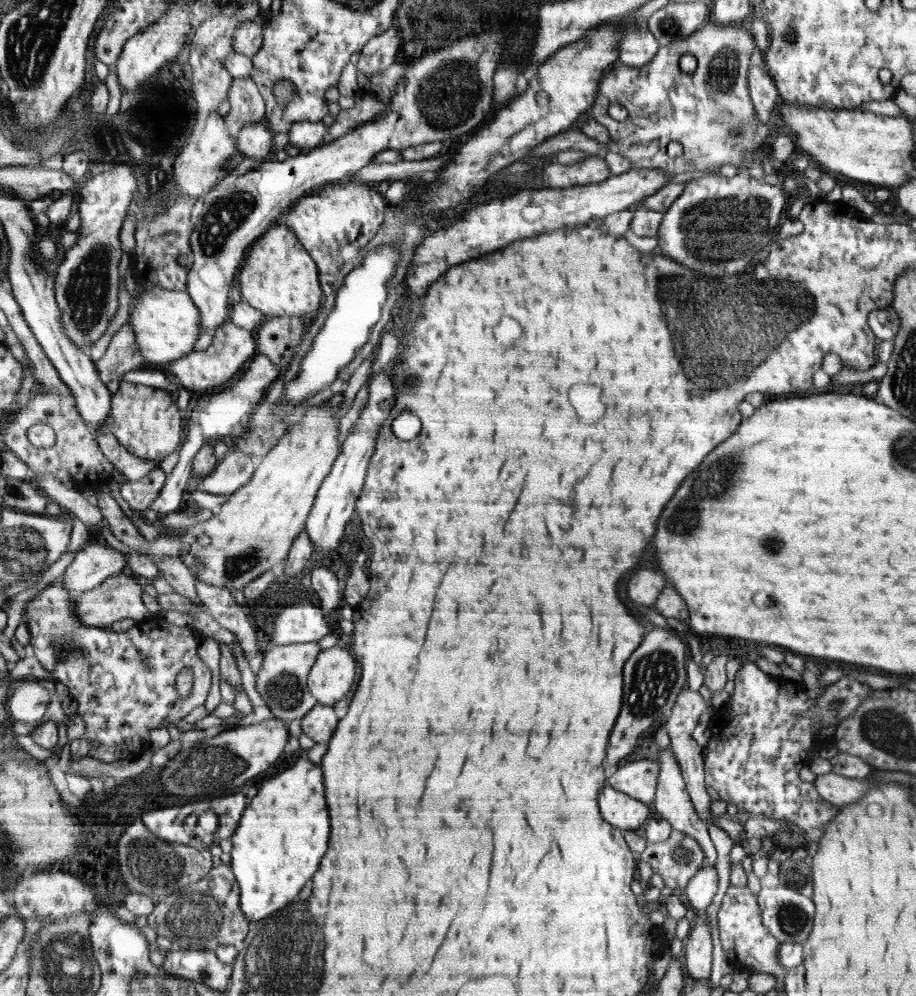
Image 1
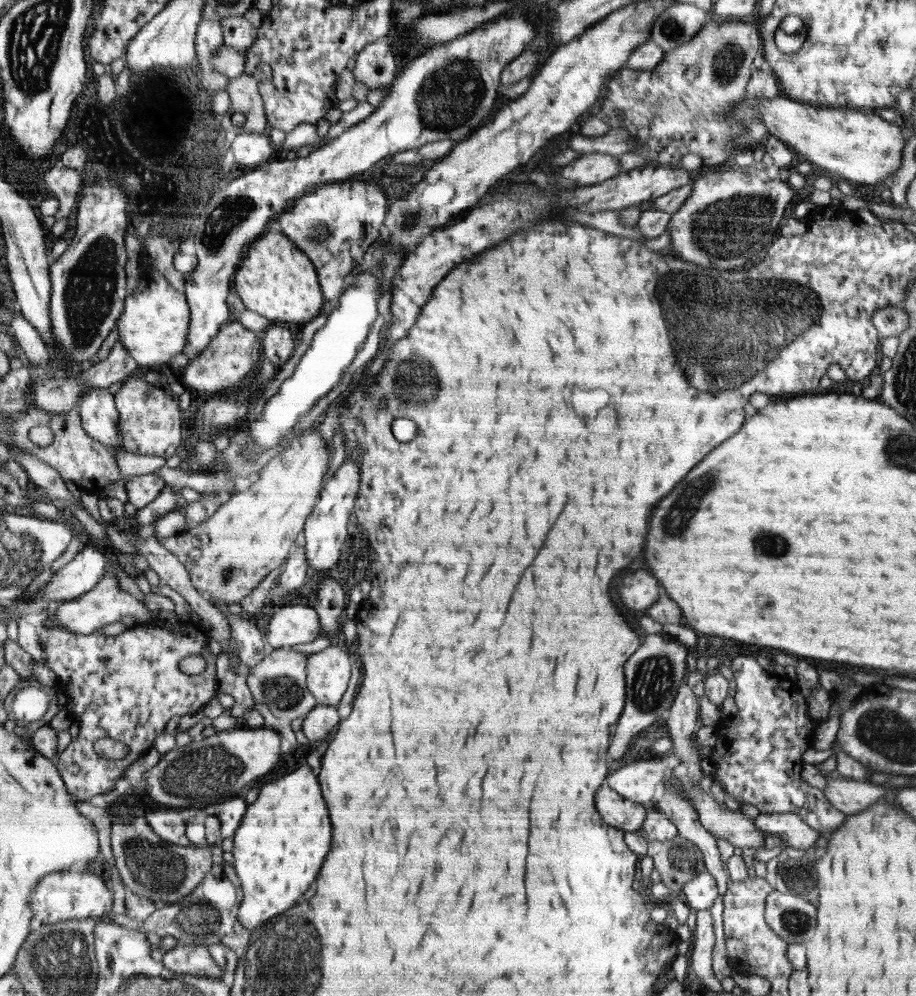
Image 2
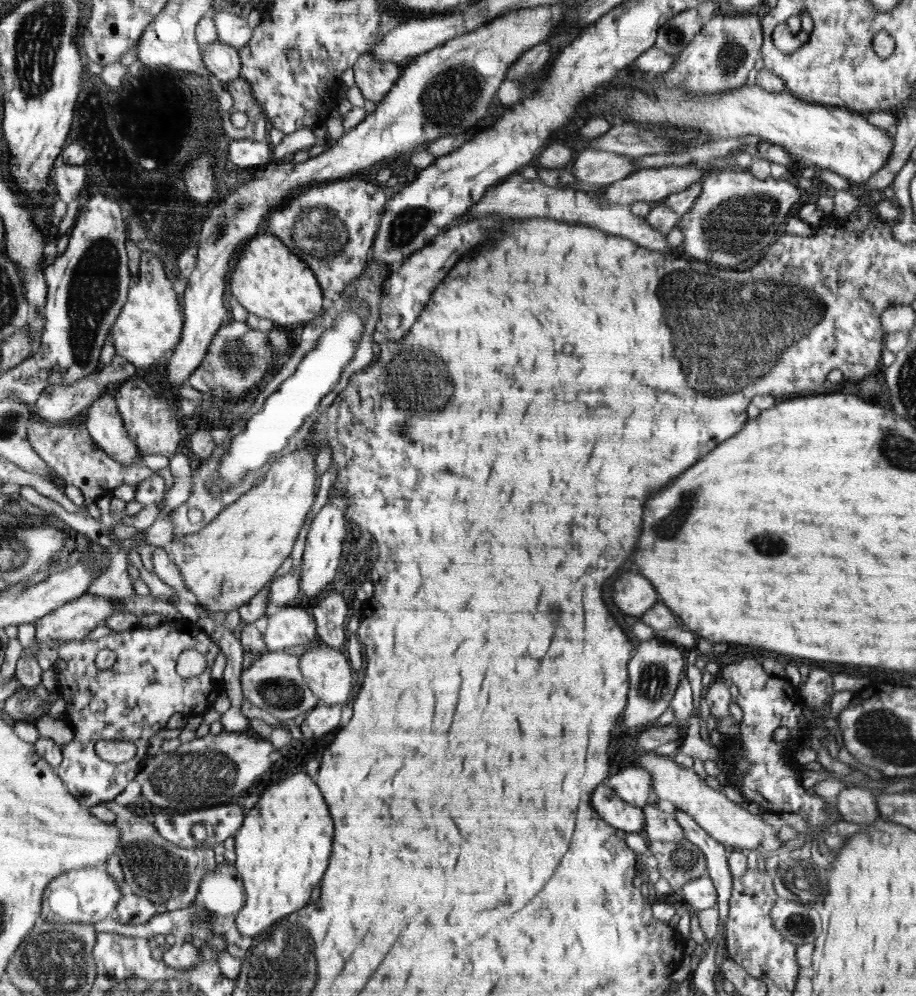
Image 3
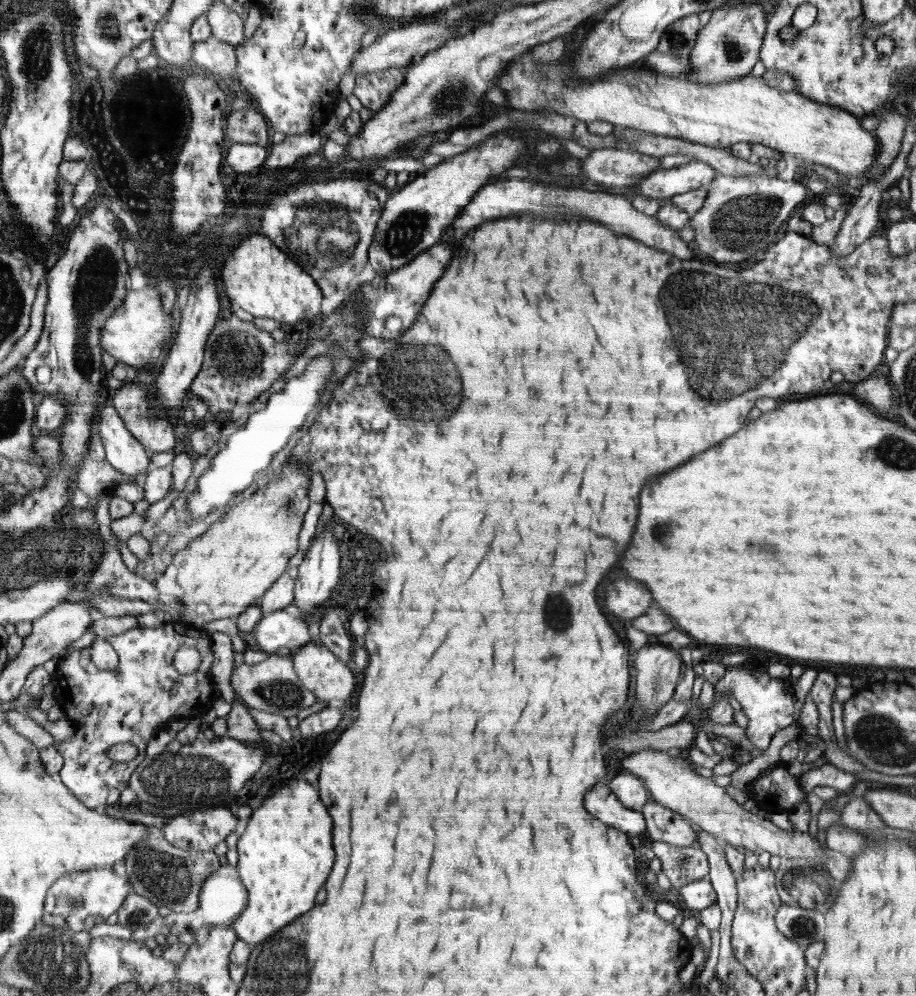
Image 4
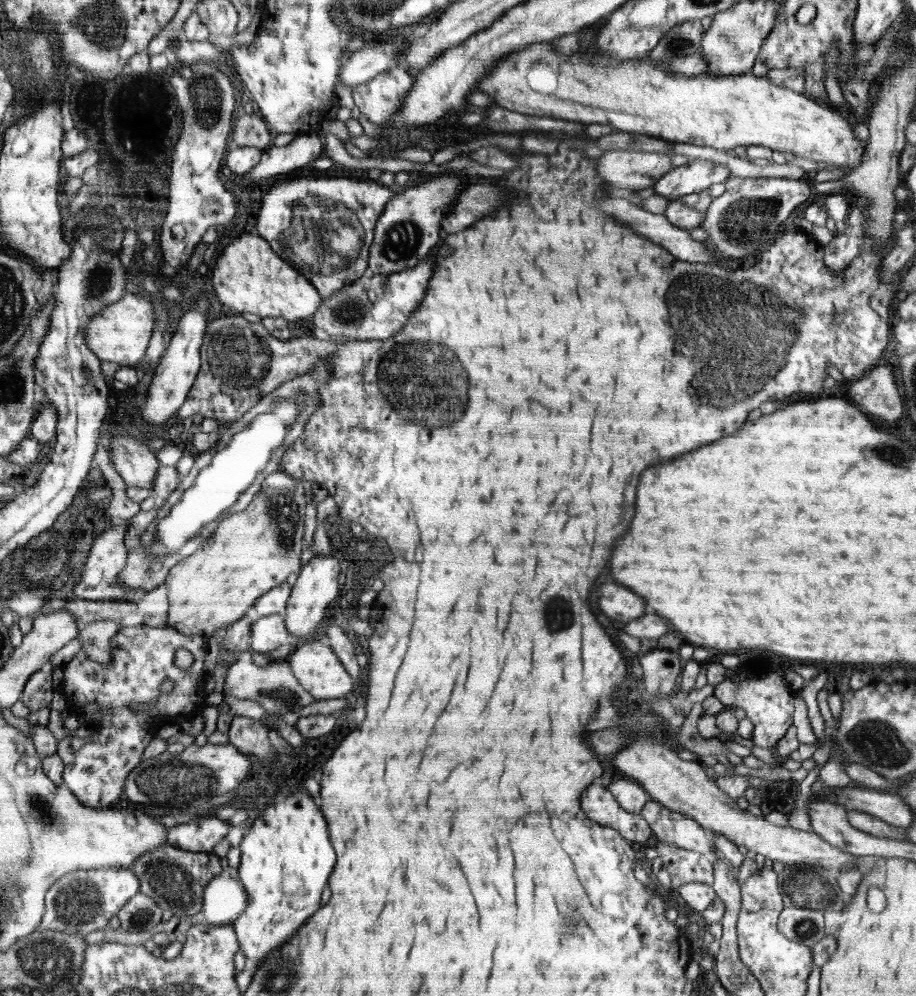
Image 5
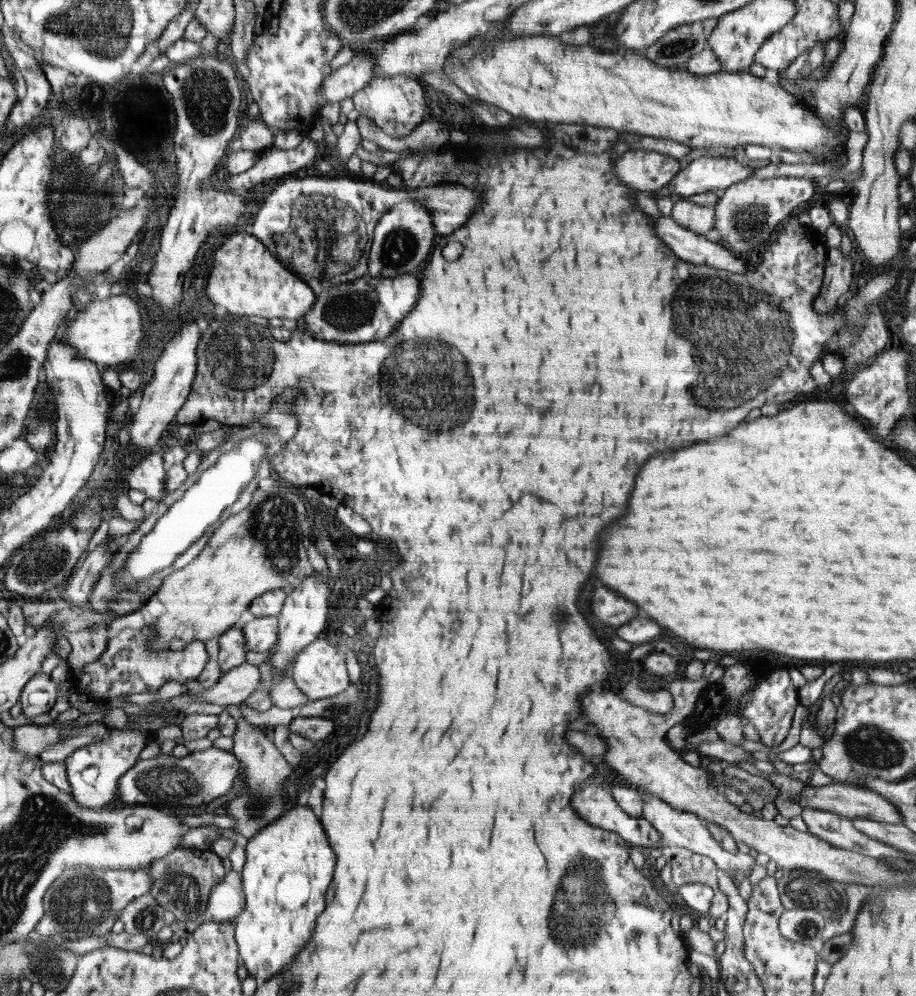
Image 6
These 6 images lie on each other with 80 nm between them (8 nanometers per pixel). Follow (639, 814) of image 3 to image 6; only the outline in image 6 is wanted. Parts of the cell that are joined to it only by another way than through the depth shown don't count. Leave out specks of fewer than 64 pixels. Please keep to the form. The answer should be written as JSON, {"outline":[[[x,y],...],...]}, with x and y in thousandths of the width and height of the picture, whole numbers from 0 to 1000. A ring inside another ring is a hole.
{"outline":[[[647,784],[636,788],[627,799],[624,799],[624,811],[638,823],[641,823],[646,829],[667,833],[675,836],[688,848],[694,848],[707,851],[721,851],[725,845],[719,835],[711,828],[703,819],[692,821],[679,813],[667,797],[662,793],[658,787]]]}

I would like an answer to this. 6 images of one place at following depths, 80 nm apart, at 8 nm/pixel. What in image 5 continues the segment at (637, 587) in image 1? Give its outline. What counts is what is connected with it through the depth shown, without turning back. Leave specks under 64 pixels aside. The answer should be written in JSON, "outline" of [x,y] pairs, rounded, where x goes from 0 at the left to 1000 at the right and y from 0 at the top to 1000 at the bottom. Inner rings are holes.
{"outline":[[[659,586],[653,592],[651,604],[655,614],[677,624],[688,624],[692,620],[699,620],[705,610],[703,602],[694,594],[677,586]]]}

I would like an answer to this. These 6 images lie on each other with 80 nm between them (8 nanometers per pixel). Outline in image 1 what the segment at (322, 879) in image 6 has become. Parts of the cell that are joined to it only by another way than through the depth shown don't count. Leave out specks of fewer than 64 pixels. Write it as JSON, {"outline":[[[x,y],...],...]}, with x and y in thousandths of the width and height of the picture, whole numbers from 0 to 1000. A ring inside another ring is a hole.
{"outline":[[[328,761],[308,777],[293,781],[282,797],[271,805],[271,813],[266,812],[266,825],[261,825],[251,842],[254,847],[252,855],[252,872],[255,874],[258,886],[262,891],[262,912],[275,926],[288,924],[290,921],[308,916],[314,909],[321,907],[325,896],[332,888],[347,876],[352,867],[352,859],[358,853],[360,839],[360,821],[358,809],[354,801],[352,787],[352,770],[343,769],[336,761]]]}

